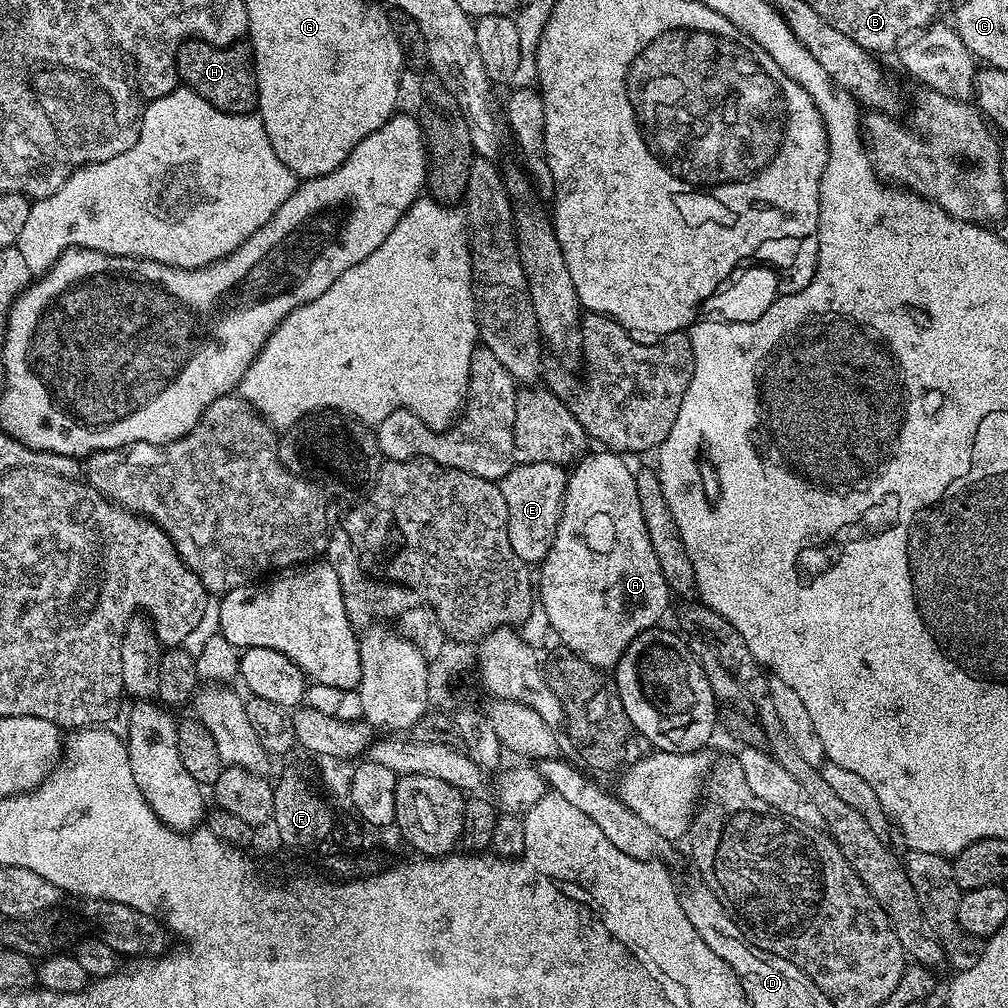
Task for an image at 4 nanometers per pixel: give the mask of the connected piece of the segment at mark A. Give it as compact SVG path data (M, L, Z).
M596 450L576 461L574 467L568 472L568 485L564 491L564 508L560 512L560 521L556 527L556 537L552 539L550 550L546 558L539 565L538 571L538 603L546 610L548 627L561 641L563 647L577 652L583 660L590 662L601 670L615 669L616 663L622 658L628 643L638 634L648 628L657 627L668 608L668 583L662 578L662 566L658 566L658 558L654 558L654 546L650 546L650 534L646 534L646 522L642 522L642 506L638 506L638 486L636 485L636 472L627 464L623 455L607 450Z

